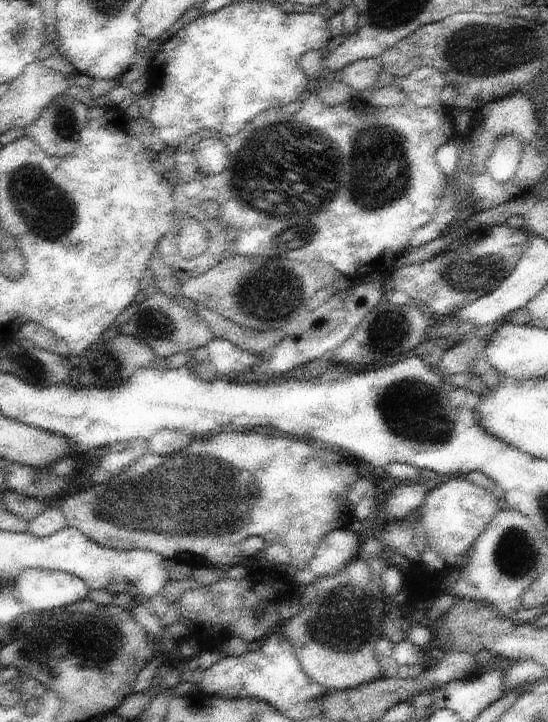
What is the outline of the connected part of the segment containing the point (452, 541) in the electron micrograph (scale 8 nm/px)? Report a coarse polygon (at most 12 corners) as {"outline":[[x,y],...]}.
{"outline":[[458,476],[429,491],[418,522],[427,548],[462,570],[500,509]]}

